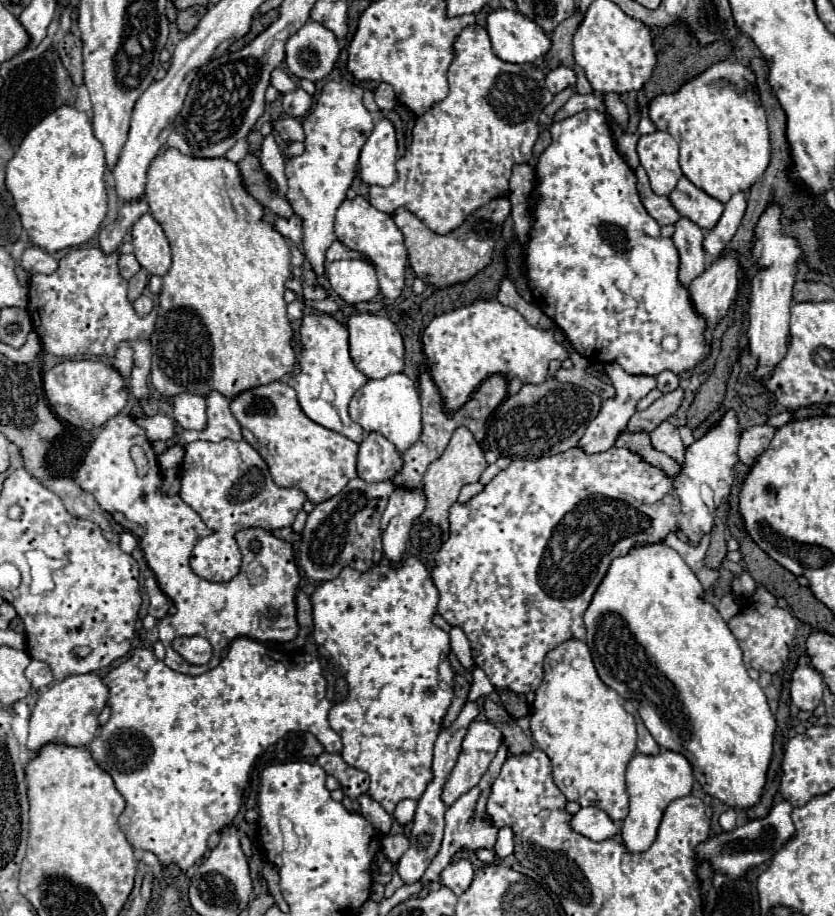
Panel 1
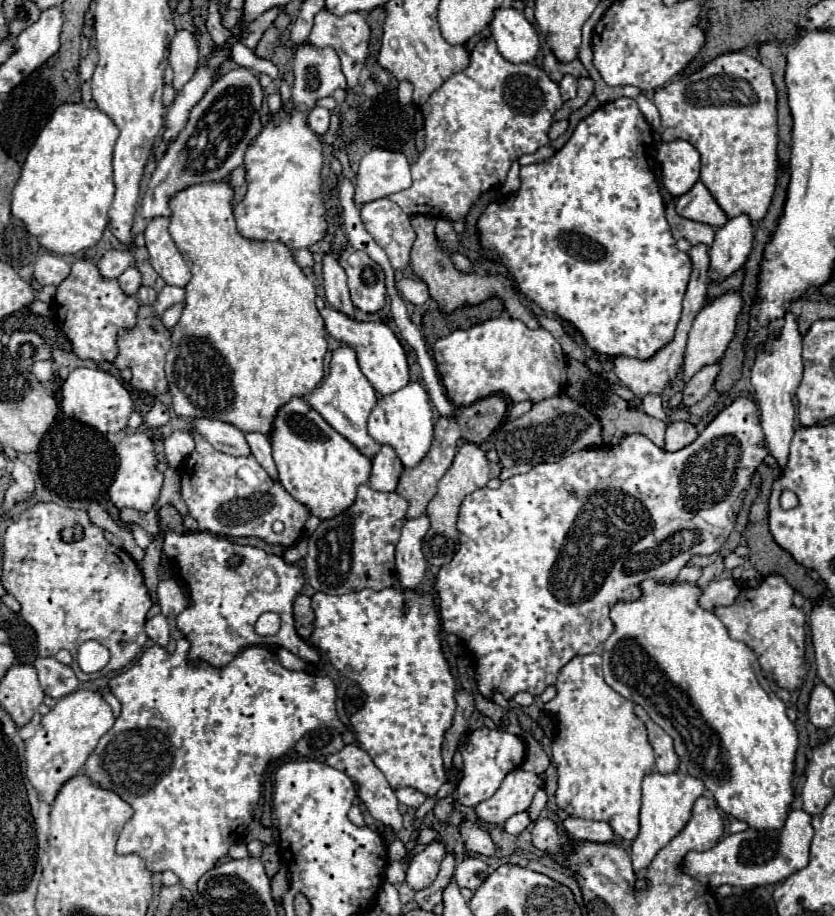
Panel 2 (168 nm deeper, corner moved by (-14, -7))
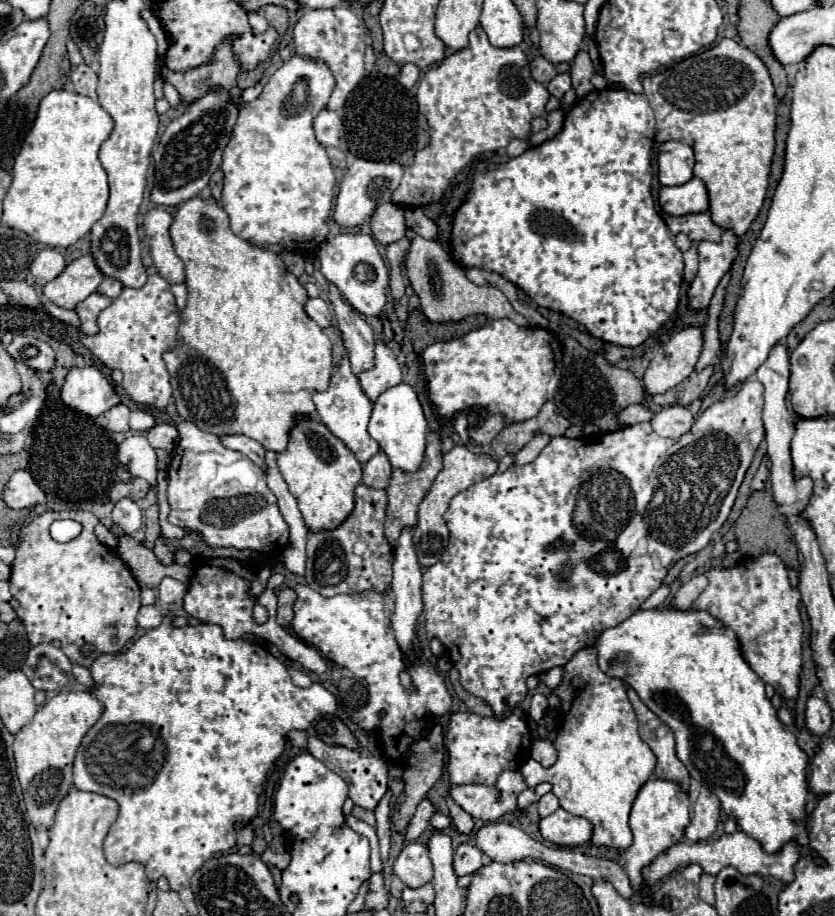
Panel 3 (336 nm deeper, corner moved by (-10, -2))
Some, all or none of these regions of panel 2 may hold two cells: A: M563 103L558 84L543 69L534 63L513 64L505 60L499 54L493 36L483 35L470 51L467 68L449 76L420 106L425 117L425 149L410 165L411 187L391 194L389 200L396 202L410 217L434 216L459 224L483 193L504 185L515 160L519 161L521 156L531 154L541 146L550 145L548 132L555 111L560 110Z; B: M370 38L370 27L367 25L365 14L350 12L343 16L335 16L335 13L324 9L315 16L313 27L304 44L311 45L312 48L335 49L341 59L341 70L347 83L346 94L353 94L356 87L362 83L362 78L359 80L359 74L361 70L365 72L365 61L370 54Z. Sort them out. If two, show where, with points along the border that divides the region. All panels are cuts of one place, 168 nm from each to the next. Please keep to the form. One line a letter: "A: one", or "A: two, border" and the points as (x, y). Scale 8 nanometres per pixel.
A: one
B: one

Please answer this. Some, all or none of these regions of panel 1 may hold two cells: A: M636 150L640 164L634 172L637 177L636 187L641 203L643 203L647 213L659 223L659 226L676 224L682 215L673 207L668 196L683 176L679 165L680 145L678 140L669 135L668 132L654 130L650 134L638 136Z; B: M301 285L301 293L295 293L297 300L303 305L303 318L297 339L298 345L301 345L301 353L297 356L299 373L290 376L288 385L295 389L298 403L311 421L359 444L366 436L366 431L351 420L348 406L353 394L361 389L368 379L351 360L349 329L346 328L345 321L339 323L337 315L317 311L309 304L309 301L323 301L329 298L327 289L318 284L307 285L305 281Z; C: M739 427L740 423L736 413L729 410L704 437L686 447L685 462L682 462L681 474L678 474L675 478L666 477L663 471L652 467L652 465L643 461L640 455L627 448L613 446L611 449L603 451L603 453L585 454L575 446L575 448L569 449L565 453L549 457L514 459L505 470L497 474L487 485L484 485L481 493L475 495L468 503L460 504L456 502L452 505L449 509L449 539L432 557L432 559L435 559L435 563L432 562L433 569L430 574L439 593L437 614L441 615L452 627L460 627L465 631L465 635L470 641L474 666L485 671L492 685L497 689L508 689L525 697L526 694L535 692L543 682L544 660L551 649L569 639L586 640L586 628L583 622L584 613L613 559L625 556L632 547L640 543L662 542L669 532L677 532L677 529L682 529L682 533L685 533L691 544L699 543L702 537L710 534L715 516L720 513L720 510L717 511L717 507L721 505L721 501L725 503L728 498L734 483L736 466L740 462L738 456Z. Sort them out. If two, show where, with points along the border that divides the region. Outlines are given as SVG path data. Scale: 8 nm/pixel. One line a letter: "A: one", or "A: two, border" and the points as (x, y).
A: two, border (641, 164), (650, 188), (656, 193), (667, 196)
B: one
C: one

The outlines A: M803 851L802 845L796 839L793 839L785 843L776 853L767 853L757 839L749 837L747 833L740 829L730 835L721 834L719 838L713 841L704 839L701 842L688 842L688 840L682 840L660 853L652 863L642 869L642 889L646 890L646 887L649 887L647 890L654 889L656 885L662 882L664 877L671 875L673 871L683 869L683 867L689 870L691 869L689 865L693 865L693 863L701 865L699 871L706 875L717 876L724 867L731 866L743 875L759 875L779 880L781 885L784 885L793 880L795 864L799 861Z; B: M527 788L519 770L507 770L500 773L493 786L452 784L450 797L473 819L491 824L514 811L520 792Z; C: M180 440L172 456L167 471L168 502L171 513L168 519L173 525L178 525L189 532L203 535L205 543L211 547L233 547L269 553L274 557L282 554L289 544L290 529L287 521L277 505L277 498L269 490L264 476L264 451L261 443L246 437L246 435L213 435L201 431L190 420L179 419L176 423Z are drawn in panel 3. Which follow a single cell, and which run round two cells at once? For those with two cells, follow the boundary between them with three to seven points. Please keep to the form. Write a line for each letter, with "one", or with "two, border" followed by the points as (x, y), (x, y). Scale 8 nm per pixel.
A: one
B: one
C: two, border (220, 436), (220, 442), (227, 448), (238, 450), (263, 468)

